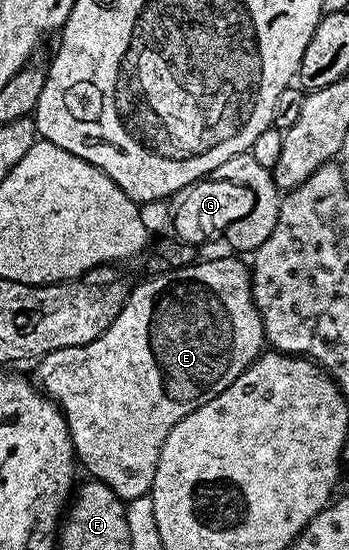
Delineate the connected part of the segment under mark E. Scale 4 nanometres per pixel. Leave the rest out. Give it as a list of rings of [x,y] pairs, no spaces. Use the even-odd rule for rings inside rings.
[[[231,258],[235,259],[211,259],[208,263],[196,261],[185,267],[167,269],[164,270],[164,275],[155,275],[152,279],[137,284],[136,287],[132,286],[121,313],[117,313],[113,325],[109,325],[109,329],[105,329],[105,333],[100,339],[86,343],[83,347],[57,349],[38,360],[39,368],[36,369],[34,378],[43,394],[49,399],[54,399],[59,410],[63,412],[82,470],[84,467],[91,474],[88,476],[92,480],[109,485],[109,489],[113,489],[113,493],[117,493],[117,497],[121,500],[128,501],[150,496],[153,477],[157,473],[157,461],[161,457],[161,445],[165,445],[165,437],[169,437],[173,425],[177,425],[177,421],[189,417],[189,413],[196,411],[203,403],[213,401],[213,397],[217,397],[225,388],[233,385],[235,378],[254,359],[258,359],[264,350],[263,322],[251,292],[251,272],[248,264],[239,260],[242,258]]]

